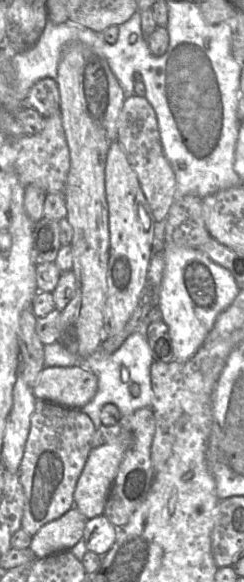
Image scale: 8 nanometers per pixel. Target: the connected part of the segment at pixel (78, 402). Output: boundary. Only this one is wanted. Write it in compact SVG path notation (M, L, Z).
M84 365L44 367L33 387L39 401L82 409L96 395L98 377Z

